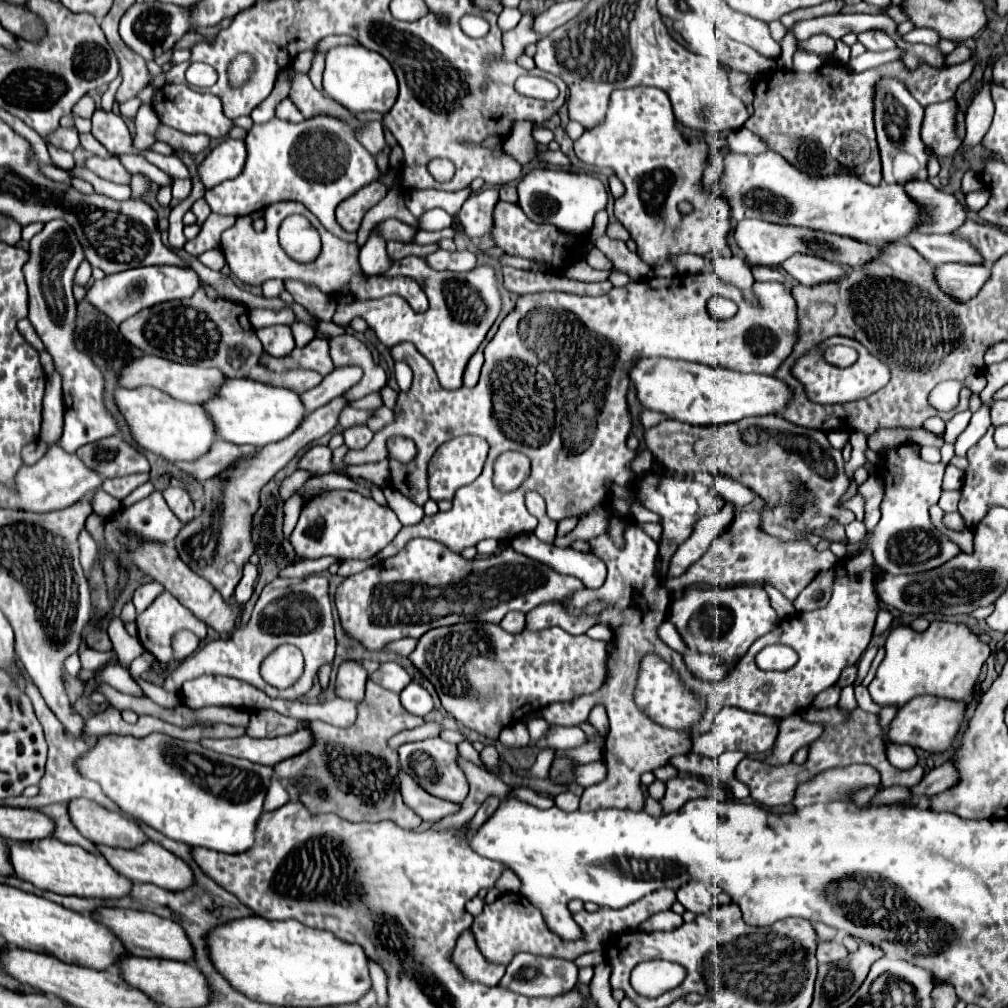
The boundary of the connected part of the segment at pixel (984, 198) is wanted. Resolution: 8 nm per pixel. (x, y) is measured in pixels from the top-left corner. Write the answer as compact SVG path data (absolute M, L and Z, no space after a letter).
M978 190L974 194L966 194L966 208L978 212L988 202L988 198L990 198L990 192L986 192L986 190Z

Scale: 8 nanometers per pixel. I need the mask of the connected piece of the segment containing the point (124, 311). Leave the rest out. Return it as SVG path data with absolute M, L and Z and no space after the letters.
M142 266L132 268L124 272L116 272L110 276L104 276L102 280L94 280L94 286L88 288L86 300L104 312L108 318L112 318L116 324L122 324L130 316L138 314L144 308L168 302L168 300L180 300L190 298L198 290L198 276L190 268L178 268L178 266Z

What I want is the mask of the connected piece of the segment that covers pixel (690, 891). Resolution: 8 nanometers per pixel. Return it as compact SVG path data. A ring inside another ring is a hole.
M692 882L692 884L684 884L684 888L678 888L676 892L678 902L682 902L682 906L694 914L702 914L708 912L714 906L714 898L712 894L706 890L704 884L700 882Z

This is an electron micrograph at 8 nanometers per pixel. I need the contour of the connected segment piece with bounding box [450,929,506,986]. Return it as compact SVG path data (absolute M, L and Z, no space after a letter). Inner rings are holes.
M470 929L465 930L458 937L450 958L466 980L480 982L486 986L496 986L500 982L500 978L504 976L504 970L506 970L502 966L486 962L484 956L480 956L480 951Z

